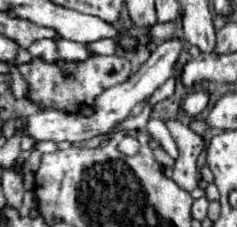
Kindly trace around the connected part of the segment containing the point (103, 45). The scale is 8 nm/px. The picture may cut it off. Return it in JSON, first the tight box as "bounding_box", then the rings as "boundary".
{"bounding_box":[88,40,116,54],"boundary":[[[98,40],[98,42],[88,44],[88,50],[92,50],[94,54],[114,54],[116,44],[114,44],[114,40]]]}

